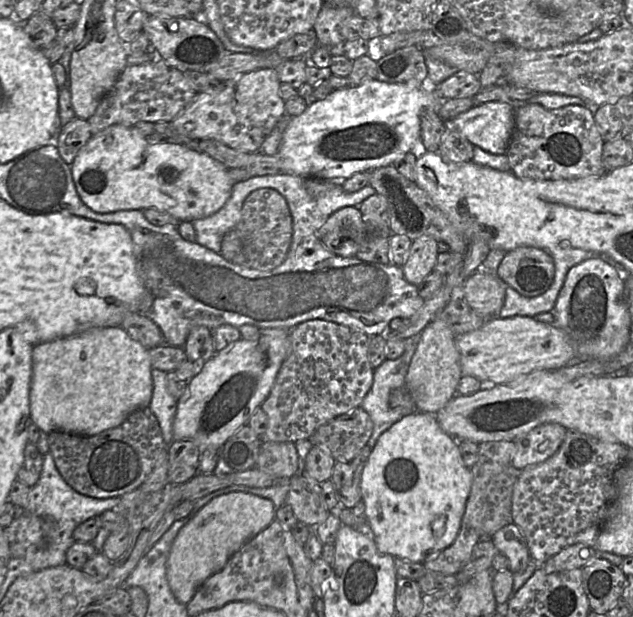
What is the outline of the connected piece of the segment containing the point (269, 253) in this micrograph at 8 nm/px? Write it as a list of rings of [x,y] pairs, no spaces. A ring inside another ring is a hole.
[[[271,188],[251,192],[243,203],[240,221],[233,230],[237,232],[242,242],[243,266],[260,271],[278,267],[287,256],[293,232],[292,217],[286,200]]]

